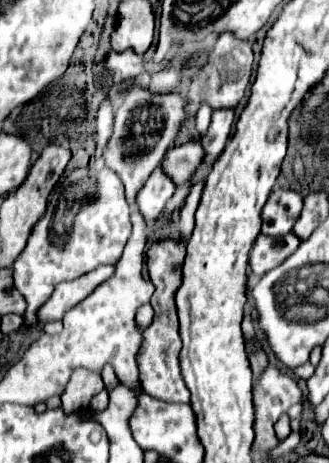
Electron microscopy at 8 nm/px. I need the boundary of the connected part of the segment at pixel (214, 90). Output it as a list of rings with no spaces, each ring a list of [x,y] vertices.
[[[232,33],[222,35],[218,39],[218,43],[214,45],[214,51],[210,55],[210,61],[208,61],[206,69],[198,77],[202,81],[192,83],[190,89],[186,91],[186,95],[192,101],[192,105],[188,107],[190,117],[196,115],[202,101],[206,101],[212,109],[238,105],[238,101],[244,97],[244,91],[246,91],[246,87],[250,83],[250,75],[252,75],[252,47],[250,47],[250,43],[236,39]]]

